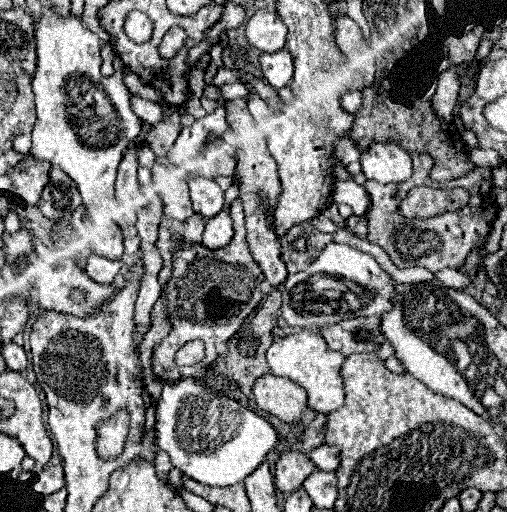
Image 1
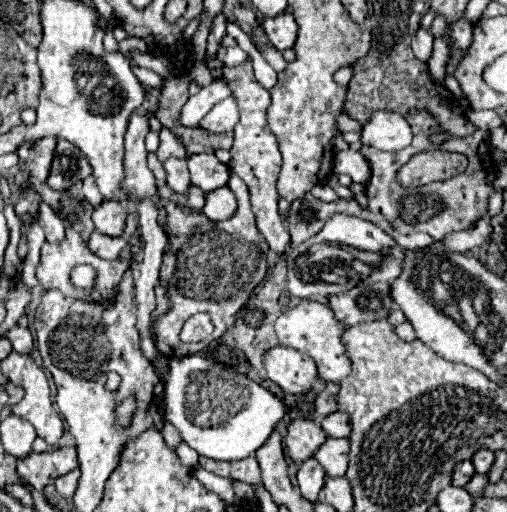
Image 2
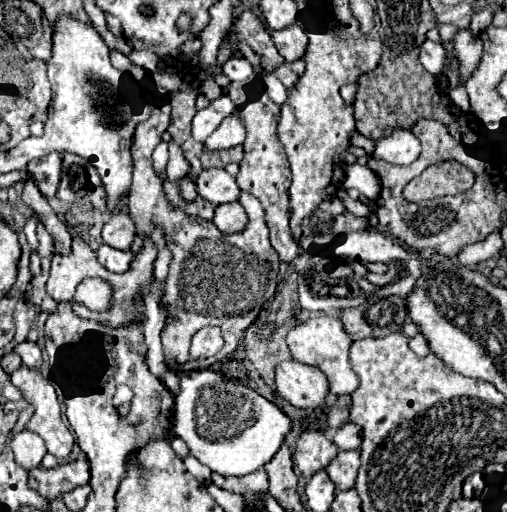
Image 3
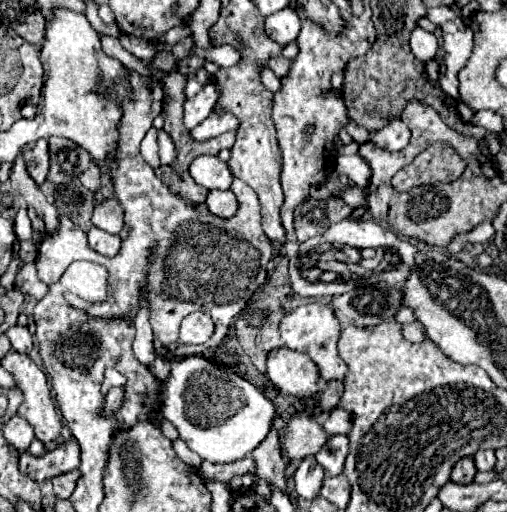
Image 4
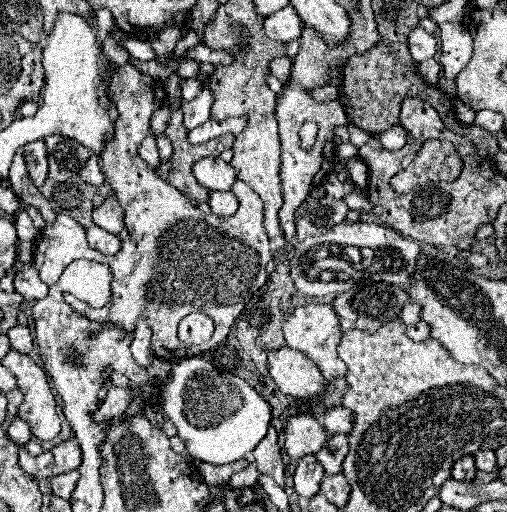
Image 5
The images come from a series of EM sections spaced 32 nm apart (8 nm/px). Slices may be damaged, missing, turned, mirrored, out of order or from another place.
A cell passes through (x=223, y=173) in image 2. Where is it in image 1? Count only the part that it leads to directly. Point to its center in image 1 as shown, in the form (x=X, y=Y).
(x=208, y=199)

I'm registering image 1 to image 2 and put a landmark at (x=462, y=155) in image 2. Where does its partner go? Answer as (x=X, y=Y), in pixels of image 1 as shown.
(x=463, y=192)

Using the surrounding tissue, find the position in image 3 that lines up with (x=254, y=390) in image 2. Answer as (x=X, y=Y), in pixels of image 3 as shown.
(x=264, y=404)

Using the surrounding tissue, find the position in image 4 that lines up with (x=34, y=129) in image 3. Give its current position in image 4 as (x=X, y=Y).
(x=25, y=114)

